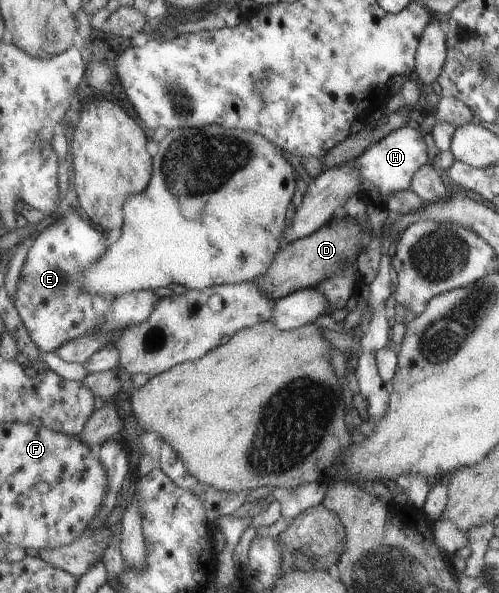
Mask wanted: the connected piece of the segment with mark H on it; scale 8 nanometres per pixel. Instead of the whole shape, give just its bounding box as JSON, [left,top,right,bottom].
[353,126,427,209]

